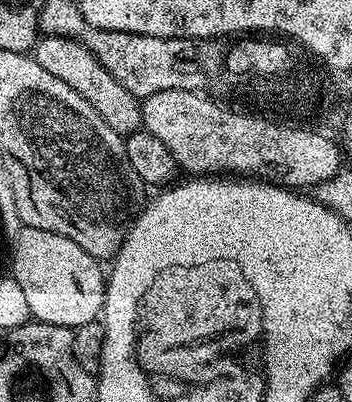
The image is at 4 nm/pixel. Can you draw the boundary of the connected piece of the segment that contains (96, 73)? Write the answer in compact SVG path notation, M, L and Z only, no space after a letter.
M62 34L44 35L34 48L34 57L38 65L46 69L46 73L54 73L54 77L58 77L58 81L66 81L66 85L70 85L70 89L74 89L78 97L86 97L94 113L98 113L98 117L102 117L102 121L106 121L106 125L110 125L114 133L127 137L141 130L141 100L134 93L130 93L126 85L118 85L118 81L114 81L114 77L110 77L110 73L102 69L98 57L94 57L90 49Z

